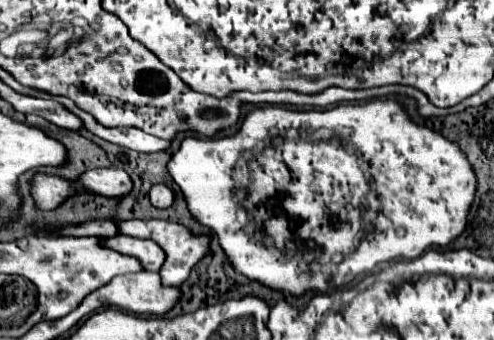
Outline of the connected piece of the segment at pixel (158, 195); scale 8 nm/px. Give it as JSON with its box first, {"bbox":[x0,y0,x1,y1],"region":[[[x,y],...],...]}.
{"bbox":[148,185,174,209],"region":[[[152,185],[148,197],[150,197],[150,203],[154,207],[158,207],[158,209],[166,209],[174,201],[174,195],[172,195],[172,191],[166,185]]]}

